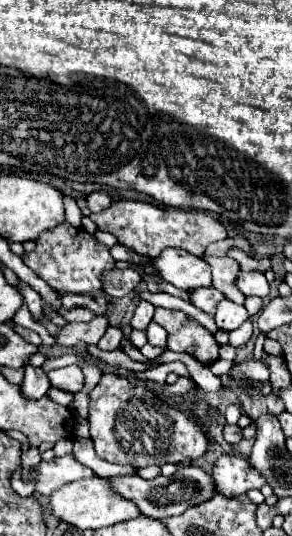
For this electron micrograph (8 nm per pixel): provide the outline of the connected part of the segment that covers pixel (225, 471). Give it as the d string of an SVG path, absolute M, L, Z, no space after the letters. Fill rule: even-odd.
M223 455L215 461L213 479L217 481L217 491L225 497L237 497L249 489L261 489L267 479L239 455Z

